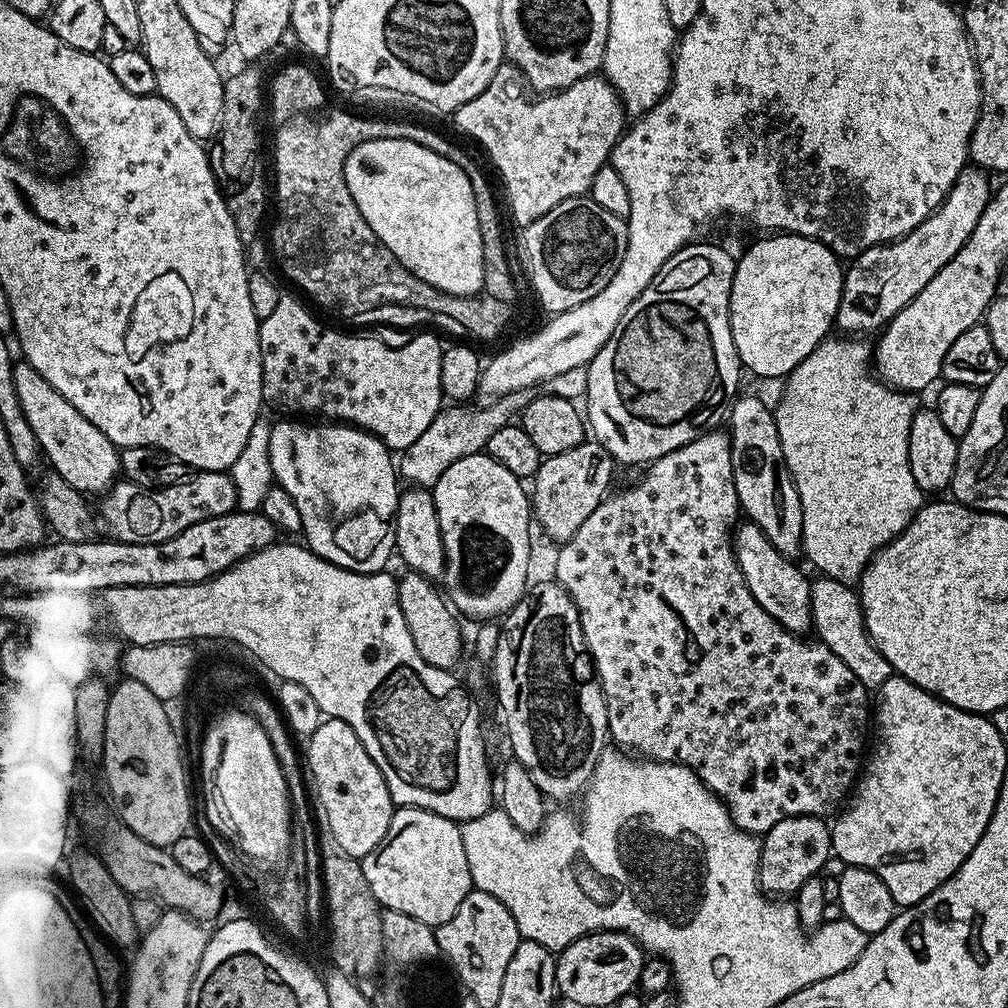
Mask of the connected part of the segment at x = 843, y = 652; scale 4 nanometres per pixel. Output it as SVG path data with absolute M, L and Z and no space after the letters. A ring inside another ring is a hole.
M823 574L815 578L817 580L811 581L812 628L815 635L821 644L834 650L834 654L838 654L838 658L842 658L842 662L846 662L846 666L854 670L854 678L858 678L858 682L862 682L864 688L879 690L894 673L890 662L882 658L882 654L872 645L872 640L868 637L857 589Z

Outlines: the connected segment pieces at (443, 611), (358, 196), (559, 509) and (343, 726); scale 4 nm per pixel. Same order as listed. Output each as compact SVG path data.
M408 570L399 577L398 604L402 610L402 618L406 618L406 627L410 629L410 638L414 638L414 647L418 654L430 662L430 666L438 666L442 670L452 672L460 664L464 656L464 636L460 633L461 621L451 603L436 589L437 585L427 576Z
M378 138L362 142L349 154L344 167L344 177L346 178L346 186L350 186L354 206L358 206L358 210L362 210L362 218L366 218L366 222L370 222L370 230L374 230L376 237L384 243L384 248L390 250L390 254L394 254L394 258L398 258L398 262L402 262L402 266L406 266L406 270L410 270L410 274L414 274L416 279L451 296L475 296L485 287L482 233L479 229L478 211L475 210L474 190L470 186L470 178L466 178L460 164L450 162L450 158L446 158L426 146L418 146L418 142L402 138Z
M588 438L578 446L574 446L565 452L559 452L553 456L544 456L540 461L540 468L537 470L534 479L530 484L530 507L534 513L534 520L537 525L544 527L544 532L555 542L568 540L594 514L594 510L609 495L612 484L612 467L614 461L610 453L602 447L595 439Z
M321 719L320 725L312 735L307 737L306 742L308 742L306 768L310 773L315 795L316 792L320 795L319 807L325 807L330 813L331 827L335 837L338 838L339 845L350 856L362 858L366 854L370 854L370 850L378 848L386 838L386 830L390 826L394 811L392 795L386 786L386 778L382 778L382 770L378 770L374 758L370 758L370 754L366 754L366 746L362 746L358 734L354 734L350 725L341 720Z

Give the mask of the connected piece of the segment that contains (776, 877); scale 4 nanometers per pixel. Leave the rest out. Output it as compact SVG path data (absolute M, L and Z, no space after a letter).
M795 816L778 822L763 833L760 846L759 882L761 892L772 898L788 898L811 876L821 871L832 852L832 829L821 817Z

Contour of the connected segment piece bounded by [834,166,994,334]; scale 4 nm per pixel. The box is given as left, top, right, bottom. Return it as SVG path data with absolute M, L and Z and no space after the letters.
M965 167L940 207L917 228L910 230L910 234L890 244L867 248L849 263L852 265L847 265L834 321L835 327L844 331L841 333L868 334L864 332L875 333L883 329L894 314L909 304L924 289L926 282L930 282L930 278L934 278L934 274L938 274L938 270L966 246L970 234L974 234L974 226L978 226L978 218L982 218L992 199L994 188L988 185L987 178L981 169Z

